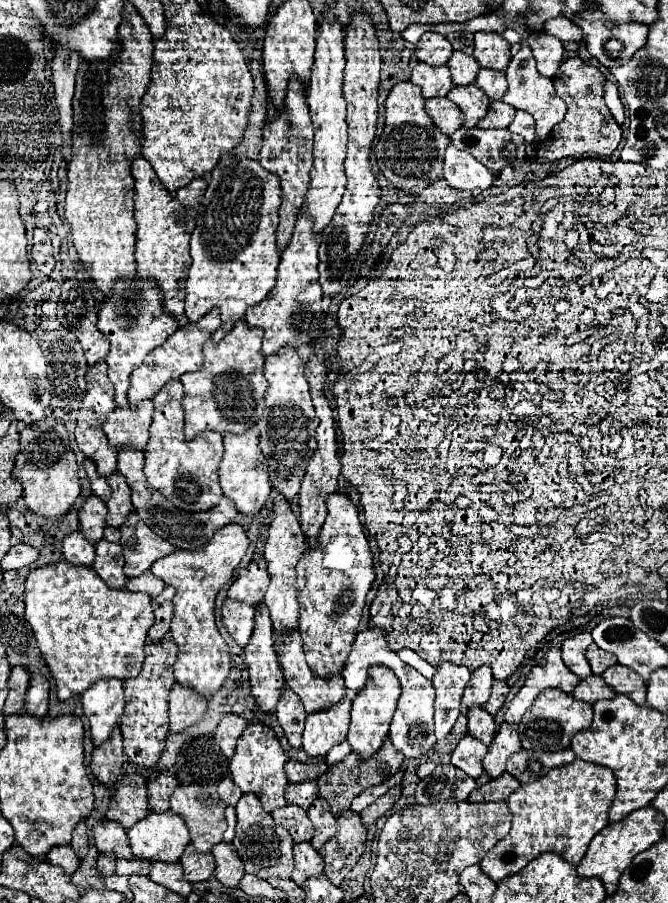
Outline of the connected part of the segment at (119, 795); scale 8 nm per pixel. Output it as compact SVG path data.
M126 773L116 789L110 807L108 821L120 823L126 831L148 815L148 797L146 797L146 779L138 773Z

